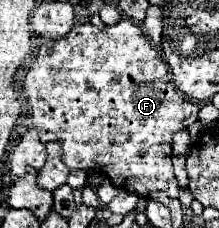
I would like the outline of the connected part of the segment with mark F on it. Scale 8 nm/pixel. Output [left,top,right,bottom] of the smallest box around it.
[23,19,199,197]

